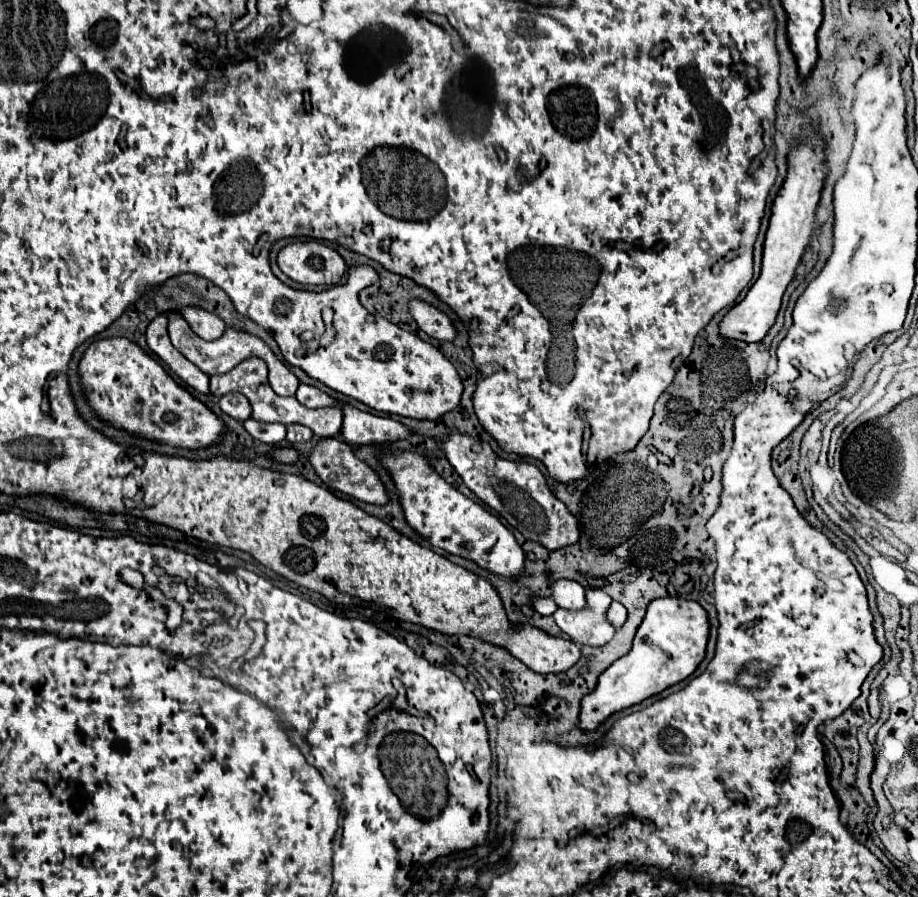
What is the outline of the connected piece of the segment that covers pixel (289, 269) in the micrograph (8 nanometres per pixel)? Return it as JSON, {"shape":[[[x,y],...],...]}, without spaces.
{"shape":[[[293,240],[277,254],[279,268],[299,284],[333,286],[341,280],[347,266],[343,258],[317,240]]]}

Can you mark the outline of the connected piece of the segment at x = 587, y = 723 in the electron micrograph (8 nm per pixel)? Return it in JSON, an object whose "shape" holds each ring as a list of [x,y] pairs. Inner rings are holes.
{"shape":[[[655,598],[649,606],[647,606],[647,614],[635,634],[633,640],[633,648],[629,650],[629,654],[625,654],[623,658],[619,658],[617,662],[613,662],[601,676],[599,682],[595,686],[593,692],[589,692],[583,700],[581,700],[581,716],[579,716],[579,726],[583,730],[593,730],[597,728],[597,724],[601,724],[607,716],[611,716],[613,712],[619,712],[615,708],[615,700],[617,700],[617,690],[621,696],[621,688],[625,688],[631,682],[637,682],[637,704],[639,700],[643,700],[654,696],[665,689],[669,688],[685,680],[687,676],[691,676],[695,672],[695,668],[701,664],[701,660],[705,658],[705,646],[707,646],[707,638],[709,638],[709,618],[705,608],[699,602],[693,600],[685,600],[685,598]]]}

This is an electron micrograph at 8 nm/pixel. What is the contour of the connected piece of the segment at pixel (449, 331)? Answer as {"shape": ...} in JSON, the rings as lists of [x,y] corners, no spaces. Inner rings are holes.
{"shape":[[[409,300],[409,314],[417,322],[417,326],[431,338],[441,342],[453,342],[457,338],[455,324],[443,312],[423,300]]]}

